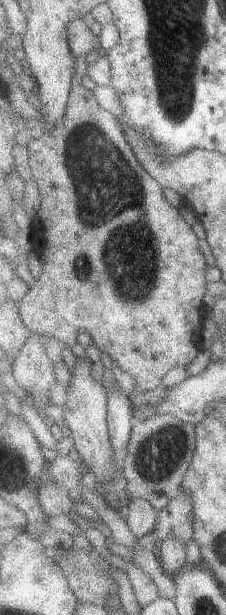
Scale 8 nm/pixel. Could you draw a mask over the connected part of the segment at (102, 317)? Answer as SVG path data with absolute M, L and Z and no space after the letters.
M76 71L76 77L74 77L74 85L73 85L73 95L70 98L69 103L69 111L66 114L66 117L58 123L58 127L56 129L50 129L50 131L42 131L42 135L39 136L37 139L32 139L30 143L28 143L28 149L30 153L30 159L29 159L29 165L32 167L33 176L35 181L37 182L37 185L39 186L40 193L43 197L41 208L39 209L39 212L37 213L40 217L40 221L42 225L44 225L44 243L42 243L42 259L44 259L44 269L43 272L39 275L38 283L35 283L34 289L26 295L26 299L22 301L22 309L30 315L30 327L34 329L34 331L40 331L40 333L44 333L44 335L54 335L54 337L58 337L60 341L63 341L65 344L69 345L70 347L74 345L78 341L78 335L82 333L82 331L87 331L92 335L92 338L94 340L94 345L102 351L102 353L106 353L106 355L109 355L111 358L114 359L114 362L126 373L128 373L132 378L134 378L138 384L136 385L136 391L134 393L146 393L146 391L152 391L152 389L158 389L158 387L163 386L164 377L172 371L172 369L178 369L178 367L184 367L186 368L186 365L190 365L200 353L205 348L204 342L205 337L207 335L208 329L205 328L204 324L206 321L206 303L205 303L205 297L206 294L210 292L208 290L208 280L206 280L206 272L208 271L208 268L210 267L208 265L208 259L206 259L206 255L202 252L202 249L200 249L200 237L196 235L194 232L194 229L192 226L190 226L190 223L184 219L184 215L180 213L180 209L178 209L178 206L175 207L166 199L166 188L145 168L145 165L142 165L142 162L140 159L138 159L137 153L134 151L133 145L130 143L129 138L126 135L125 129L118 117L114 115L111 111L108 111L108 109L104 109L102 107L102 104L100 101L98 101L98 98L94 95L94 92L88 90L86 87L84 87L83 79L82 77L78 77L78 71Z

